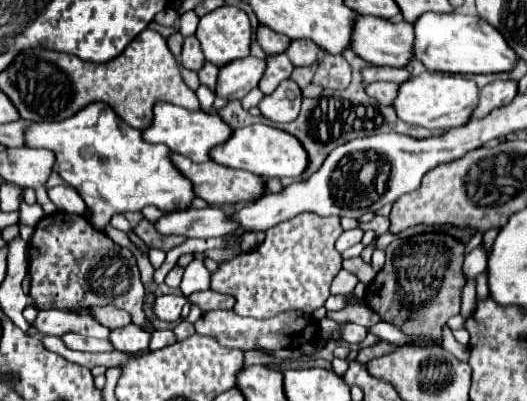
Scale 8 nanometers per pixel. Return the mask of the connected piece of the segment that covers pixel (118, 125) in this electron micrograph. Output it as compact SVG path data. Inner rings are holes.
M90 103L88 107L80 109L74 117L58 121L58 123L34 123L26 131L26 145L28 147L44 147L56 153L56 165L54 171L60 173L60 177L72 185L92 211L90 223L96 229L102 229L108 221L110 215L114 213L126 213L126 211L142 211L148 205L158 207L162 213L174 213L174 211L184 211L192 207L192 201L196 199L194 187L190 179L186 179L176 165L170 159L168 147L164 145L152 145L142 139L142 133L134 127L128 127L108 103Z

